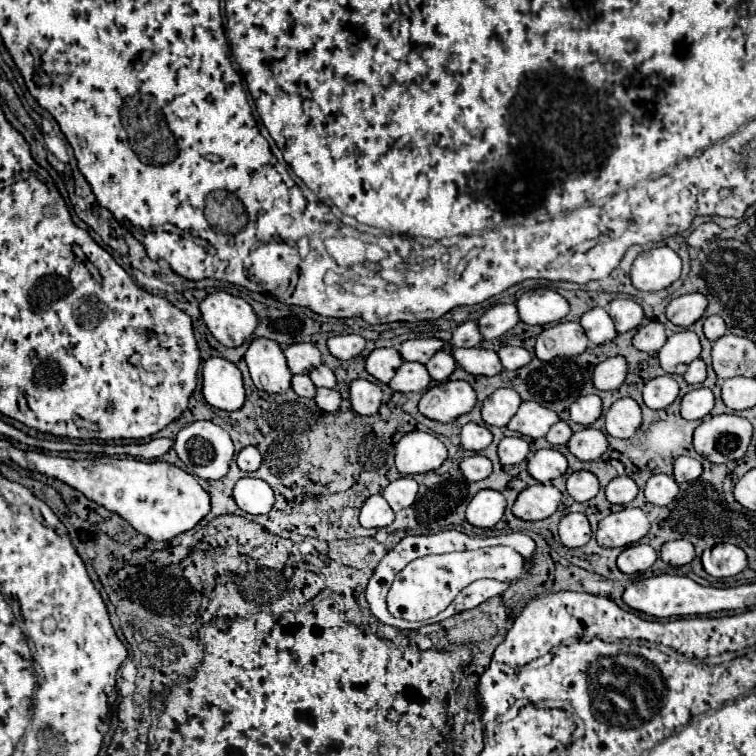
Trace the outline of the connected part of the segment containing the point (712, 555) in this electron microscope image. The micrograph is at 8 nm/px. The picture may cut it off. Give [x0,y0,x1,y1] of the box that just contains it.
[702,544,748,578]

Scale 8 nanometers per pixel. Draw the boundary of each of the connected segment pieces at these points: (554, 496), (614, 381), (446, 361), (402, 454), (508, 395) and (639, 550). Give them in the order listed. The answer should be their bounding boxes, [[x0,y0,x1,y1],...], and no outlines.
[[512,484,562,520],[592,356,626,390],[426,352,456,380],[396,432,446,474],[482,388,522,426],[618,544,658,574]]

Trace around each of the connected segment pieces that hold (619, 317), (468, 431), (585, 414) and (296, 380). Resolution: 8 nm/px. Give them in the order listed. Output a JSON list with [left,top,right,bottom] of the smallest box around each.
[[606,298,644,334],[460,424,492,452],[570,396,602,426],[292,374,316,398]]

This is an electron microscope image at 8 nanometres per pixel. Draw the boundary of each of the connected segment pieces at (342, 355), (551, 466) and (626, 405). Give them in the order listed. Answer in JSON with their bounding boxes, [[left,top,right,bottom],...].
[[328,334,366,360],[528,448,568,482],[606,398,640,438]]

